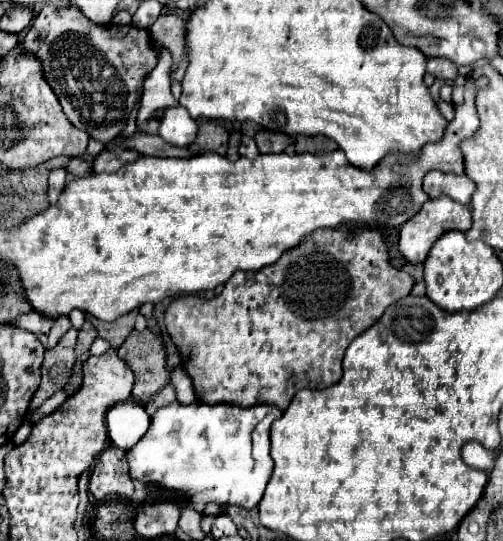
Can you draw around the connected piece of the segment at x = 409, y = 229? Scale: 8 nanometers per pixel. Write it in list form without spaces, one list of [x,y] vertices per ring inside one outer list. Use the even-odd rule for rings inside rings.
[[[446,195],[436,197],[436,199],[428,199],[424,203],[424,207],[420,209],[420,213],[416,213],[412,219],[408,219],[402,225],[400,231],[400,239],[398,239],[398,249],[400,253],[406,257],[408,263],[424,263],[424,259],[428,257],[428,251],[432,249],[432,245],[436,243],[436,239],[448,231],[468,231],[472,227],[472,211],[468,205],[462,205]]]

